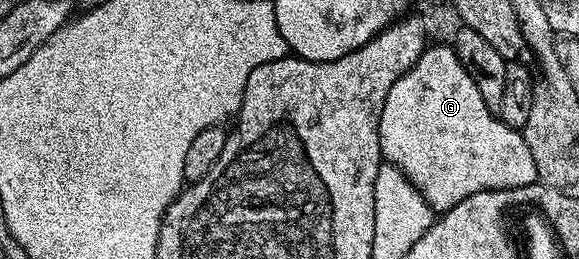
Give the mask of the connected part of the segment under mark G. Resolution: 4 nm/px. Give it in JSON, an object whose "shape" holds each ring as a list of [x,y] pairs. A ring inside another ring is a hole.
{"shape":[[[449,43],[438,44],[435,48],[434,45],[427,47],[426,51],[420,54],[417,62],[402,73],[402,77],[394,83],[392,90],[388,90],[388,98],[384,98],[384,106],[380,110],[378,133],[380,134],[383,161],[397,166],[416,186],[416,190],[420,190],[420,194],[438,214],[447,212],[449,208],[456,206],[456,202],[460,202],[472,194],[483,192],[489,188],[503,187],[502,172],[506,172],[510,168],[510,136],[512,136],[512,130],[503,120],[498,119],[495,113],[490,112],[488,106],[484,106],[484,98],[480,98],[480,90],[476,90],[476,82],[472,82],[468,70],[464,70],[464,66],[459,62],[458,56]]]}

